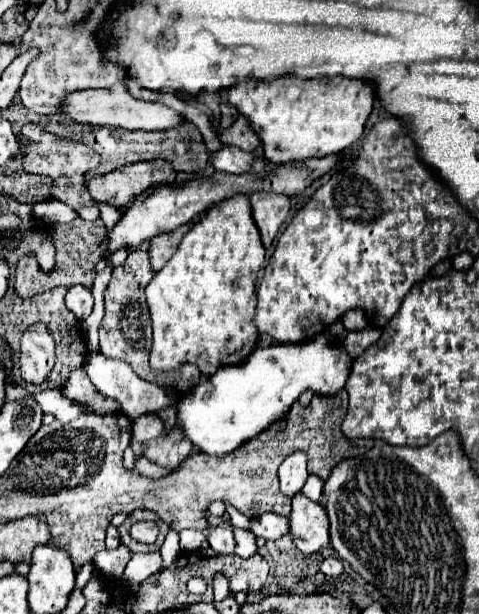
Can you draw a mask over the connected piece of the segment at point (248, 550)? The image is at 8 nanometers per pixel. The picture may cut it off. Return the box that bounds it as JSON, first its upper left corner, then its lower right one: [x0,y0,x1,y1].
[229,522,257,558]

